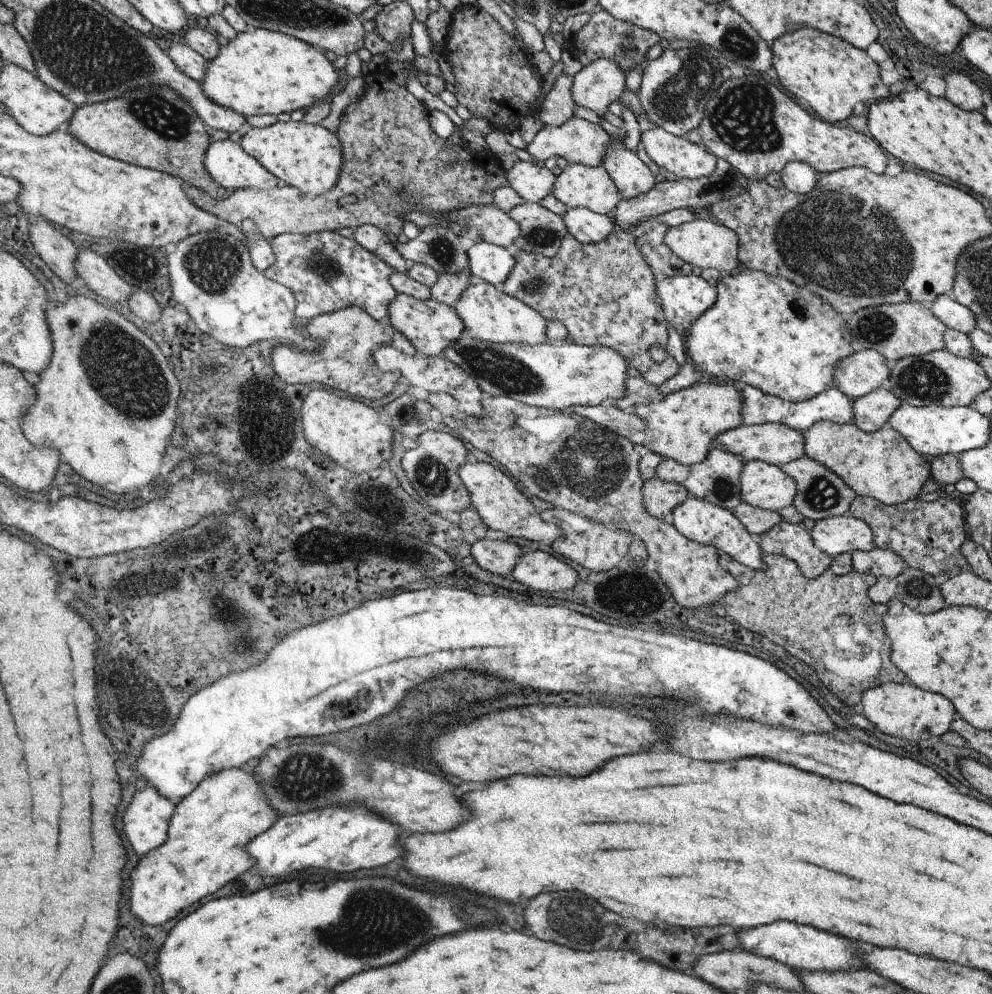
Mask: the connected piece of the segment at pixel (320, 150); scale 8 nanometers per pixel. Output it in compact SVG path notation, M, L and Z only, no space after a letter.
M291 120L263 128L251 127L242 133L240 144L275 174L282 184L296 187L305 196L314 197L331 191L342 173L343 145L338 135L320 124Z

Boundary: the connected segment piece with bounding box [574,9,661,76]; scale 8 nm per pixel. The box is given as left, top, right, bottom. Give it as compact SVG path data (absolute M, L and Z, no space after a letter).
M597 9L592 12L588 24L583 26L577 33L574 42L576 50L579 54L577 59L583 64L587 65L599 58L609 58L619 64L619 69L625 72L625 76L641 62L646 64L646 58L649 48L658 44L660 37L652 31L640 28L638 25L621 21L608 14L607 10Z

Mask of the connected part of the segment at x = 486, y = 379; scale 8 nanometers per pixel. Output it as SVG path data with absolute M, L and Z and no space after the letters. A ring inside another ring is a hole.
M466 329L442 354L460 366L480 390L494 397L509 397L534 407L567 412L574 406L597 406L626 396L628 362L613 348L570 342L496 344L472 338Z

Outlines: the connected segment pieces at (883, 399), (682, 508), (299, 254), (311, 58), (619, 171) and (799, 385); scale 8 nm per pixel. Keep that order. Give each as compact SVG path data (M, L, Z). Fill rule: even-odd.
M882 387L853 400L853 420L861 431L874 433L886 427L891 414L902 404L889 388Z
M696 497L686 499L679 506L676 506L672 510L672 516L674 528L688 540L712 545L719 554L728 555L740 564L756 571L765 571L767 569L758 536L751 535L733 511Z
M334 231L301 235L284 233L271 240L276 262L269 266L264 274L277 283L287 286L298 299L295 316L314 320L320 315L325 315L349 306L363 308L372 318L379 321L388 321L389 306L397 297L396 289L390 284L390 277L396 272L387 262L363 247L356 239L347 239Z
M258 27L254 32L237 33L227 46L221 46L219 55L207 61L205 77L200 80L208 98L222 106L235 110L244 117L260 114L284 114L294 110L310 108L314 102L320 102L338 82L338 72L332 62L324 56L324 51L313 44L280 31L271 31Z
M613 141L603 157L610 178L619 188L622 198L632 200L654 188L655 176L635 152L625 150L622 143Z
M743 270L736 271L730 275L724 275L718 282L717 299L712 308L704 311L693 321L689 336L684 339L685 350L688 357L703 374L719 380L730 380L733 384L744 383L763 390L766 394L774 395L785 401L793 403L802 402L819 395L822 391L833 386L837 362L856 353L852 337L848 336L845 318L828 301L821 299L814 291L803 286L796 285L790 279L784 277L770 277L769 274L760 271Z

